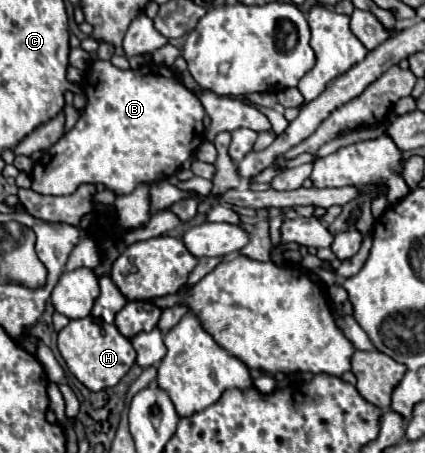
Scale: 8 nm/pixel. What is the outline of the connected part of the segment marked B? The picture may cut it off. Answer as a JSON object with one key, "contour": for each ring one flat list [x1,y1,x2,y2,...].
{"contour":[[93,61,85,79,81,81,81,87,85,91,87,105,79,121,33,165,31,189,37,193,69,195,83,183,103,183,117,195,127,195,143,181,149,183,157,181,159,177,169,177,177,173,177,169,181,169,181,165,199,149,205,139,205,109,199,103,199,97,179,81,173,69,155,63,145,63,135,71,121,71,109,61]]}

